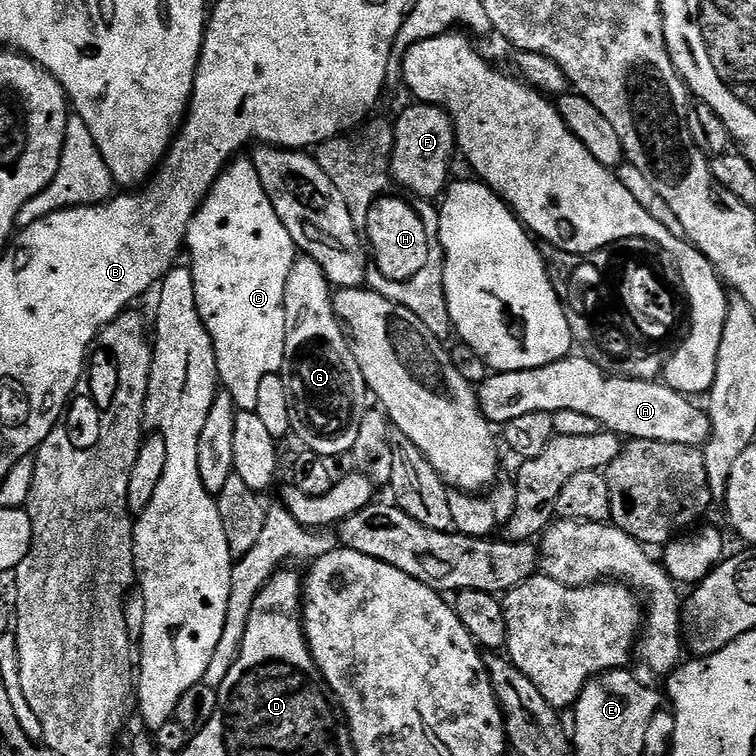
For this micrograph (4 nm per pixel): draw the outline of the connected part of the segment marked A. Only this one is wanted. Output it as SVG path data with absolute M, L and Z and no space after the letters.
M569 354L563 360L550 362L546 366L538 366L530 370L514 370L513 372L492 372L483 384L479 385L480 408L494 426L503 426L514 422L514 418L523 418L526 414L539 412L557 412L558 410L575 410L595 418L601 429L614 432L628 440L657 440L658 442L674 442L678 446L694 446L703 449L712 436L712 423L707 411L700 408L683 392L675 392L669 384L656 380L634 380L628 376L612 375L604 372L594 362L581 354Z

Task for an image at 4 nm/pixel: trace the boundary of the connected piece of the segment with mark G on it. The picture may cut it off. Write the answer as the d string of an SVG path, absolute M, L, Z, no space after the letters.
M301 255L294 262L294 266L290 270L290 278L286 280L286 294L284 295L284 309L286 310L286 354L284 355L284 385L288 391L288 401L290 402L290 422L292 423L292 432L294 436L304 443L303 447L309 452L317 452L318 455L325 458L333 458L332 456L340 456L351 453L354 441L358 439L358 426L362 426L362 418L370 410L370 393L368 383L362 378L362 370L358 370L358 362L352 353L352 345L349 337L346 335L345 329L340 323L340 319L336 317L336 311L332 305L334 289L329 284L326 274L322 270L322 266L318 266L318 262L314 262L314 258Z

